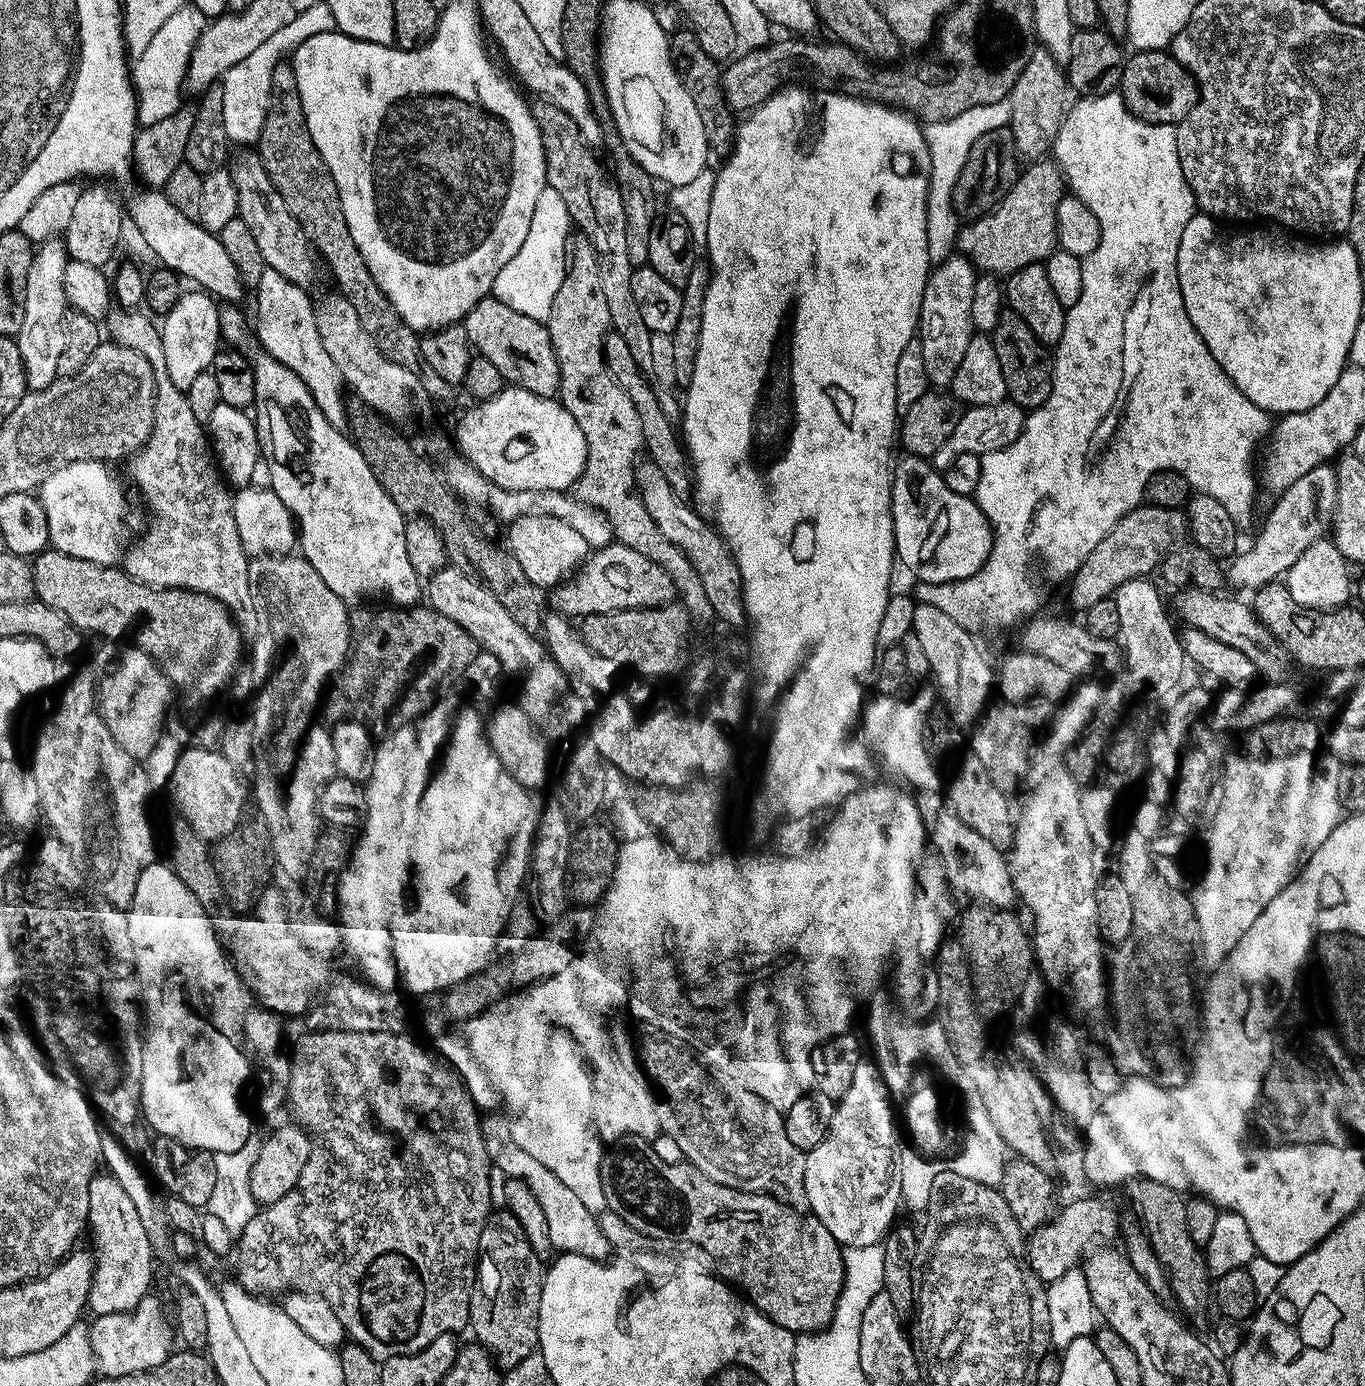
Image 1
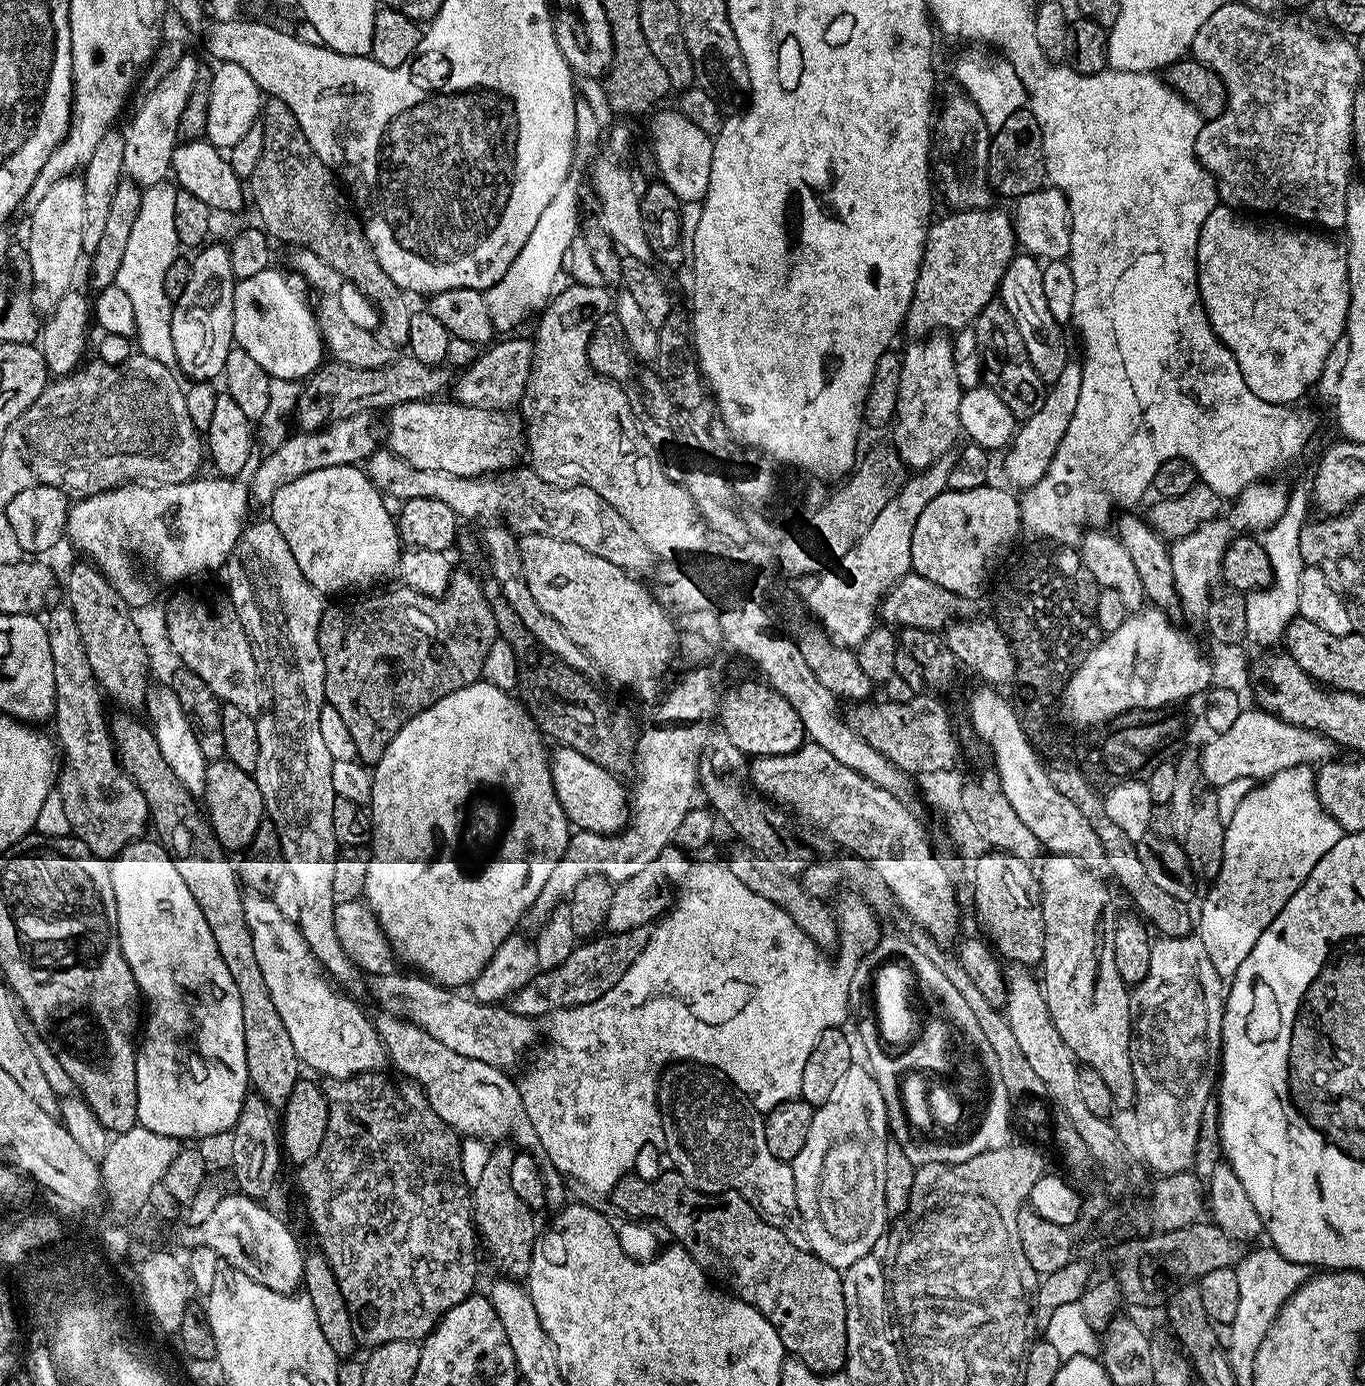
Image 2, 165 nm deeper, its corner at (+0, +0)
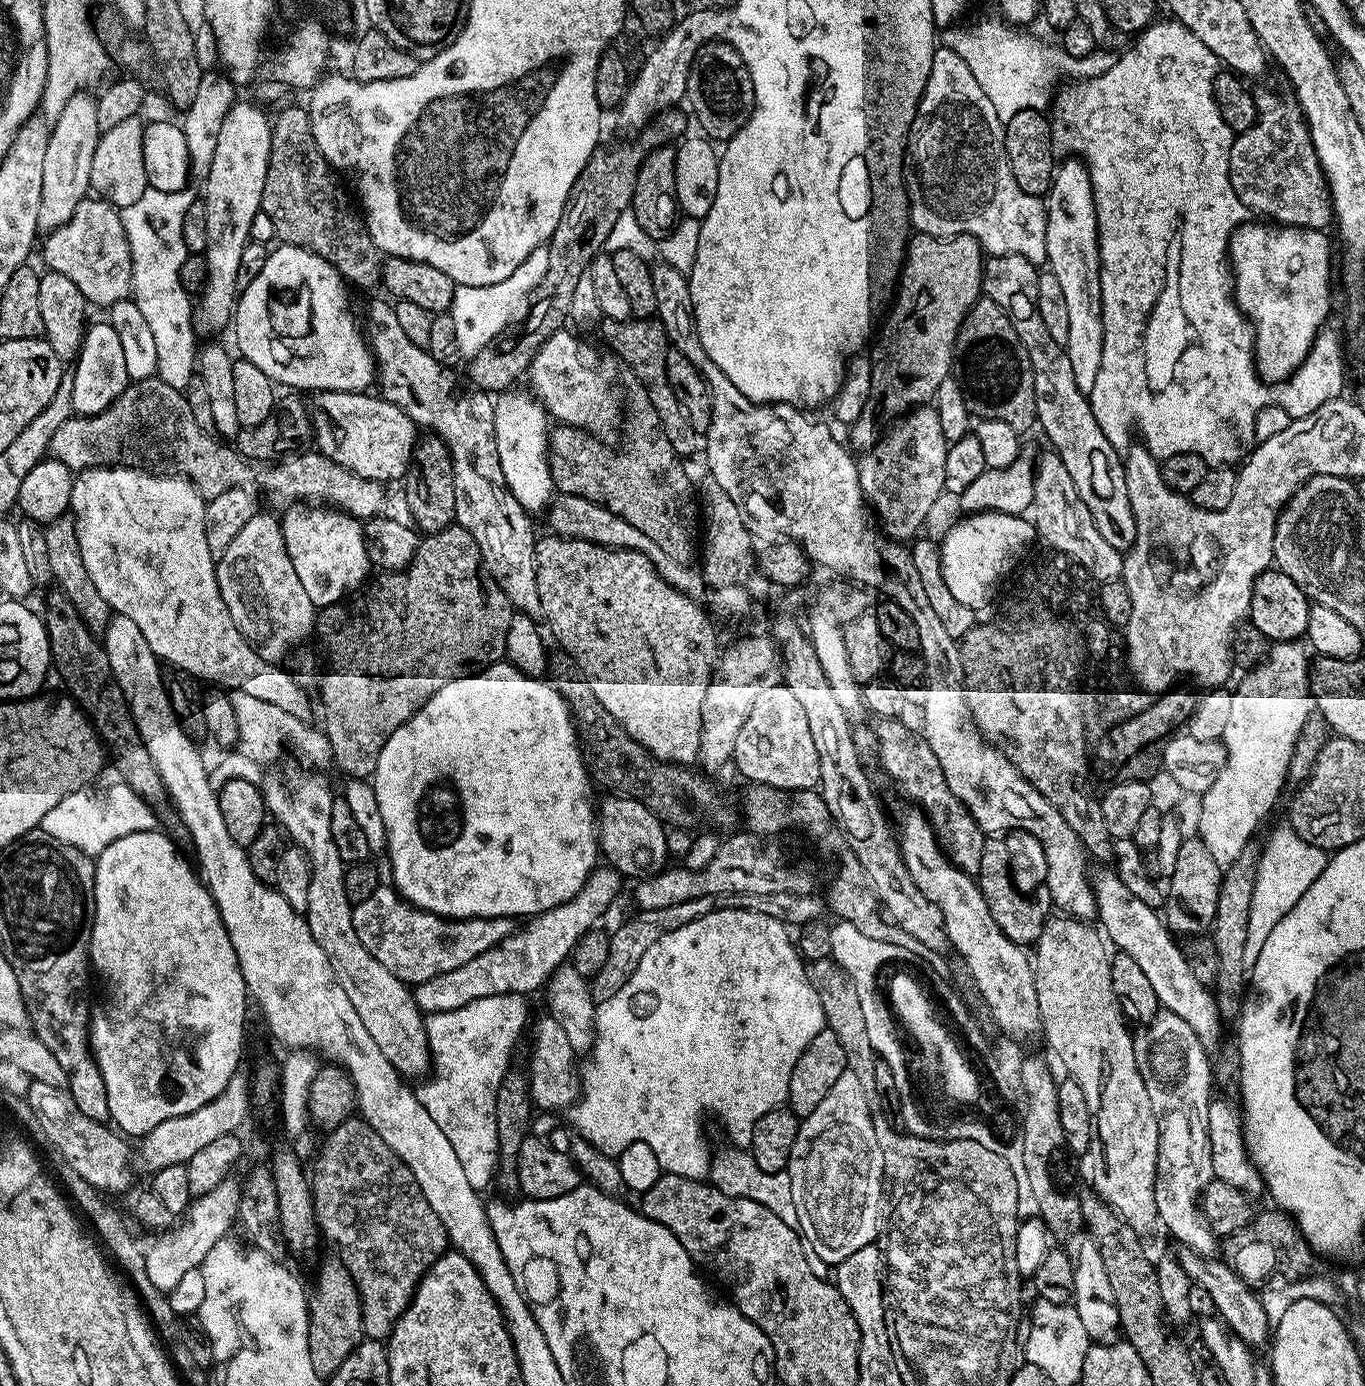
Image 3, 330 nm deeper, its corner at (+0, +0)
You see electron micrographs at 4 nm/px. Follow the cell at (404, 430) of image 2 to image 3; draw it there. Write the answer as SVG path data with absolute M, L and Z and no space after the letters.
M321 392L313 400L310 415L315 447L323 456L367 480L403 481L409 475L418 427L398 406L368 392Z

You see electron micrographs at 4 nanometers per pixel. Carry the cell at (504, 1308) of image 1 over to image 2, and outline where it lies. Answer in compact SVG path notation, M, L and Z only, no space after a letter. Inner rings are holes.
M500 1142L491 1149L486 1167L479 1183L470 1189L472 1219L479 1235L487 1243L493 1260L505 1271L507 1277L522 1280L527 1277L533 1260L533 1247L538 1239L533 1209L518 1198L510 1182L510 1165L514 1162L517 1149L511 1143ZM484 1235L484 1236L483 1236Z

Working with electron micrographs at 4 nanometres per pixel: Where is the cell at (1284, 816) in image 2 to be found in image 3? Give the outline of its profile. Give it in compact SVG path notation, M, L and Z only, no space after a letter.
M1291 826L1274 829L1269 834L1268 841L1263 841L1250 903L1249 933L1246 936L1245 966L1248 970L1254 966L1262 946L1266 946L1266 938L1270 938L1270 930L1274 930L1274 926L1278 926L1278 922L1282 922L1282 918L1286 918L1286 914L1290 914L1290 910L1294 910L1294 906L1298 906L1298 898L1302 898L1302 894L1306 894L1306 890L1310 890L1310 886L1314 886L1314 878L1318 878L1318 874L1322 874L1322 870L1326 870L1328 858L1329 853L1325 849L1303 840Z

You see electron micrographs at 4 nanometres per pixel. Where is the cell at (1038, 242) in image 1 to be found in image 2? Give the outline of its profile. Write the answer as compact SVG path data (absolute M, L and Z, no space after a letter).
M956 210L951 214L953 216L944 216L940 221L937 219L935 223L928 229L928 237L924 243L924 257L920 263L920 273L916 279L916 293L912 295L912 301L908 307L908 312L904 316L904 323L902 325L903 331L909 332L912 338L928 338L937 330L944 330L940 328L952 328L951 330L964 330L975 321L976 315L987 306L992 300L997 299L1000 291L1000 283L1006 274L1006 270L1012 262L1013 256L1017 255L1018 245L1016 243L1016 227L1012 224L1012 217L1006 211L996 212L997 210Z

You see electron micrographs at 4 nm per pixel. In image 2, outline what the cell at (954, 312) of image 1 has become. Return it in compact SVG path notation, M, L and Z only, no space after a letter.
M943 335L912 342L908 349L903 349L900 361L902 378L898 386L896 419L890 425L891 443L900 461L912 470L929 468L942 454L953 451L957 447L956 439L962 436L958 418L962 389L954 370L952 340L943 340L940 336Z

